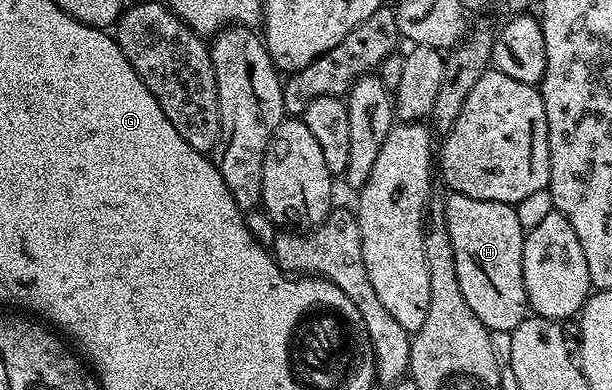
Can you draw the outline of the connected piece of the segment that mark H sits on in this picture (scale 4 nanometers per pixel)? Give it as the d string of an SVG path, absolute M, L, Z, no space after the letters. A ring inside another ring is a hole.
M448 194L447 203L445 202L445 214L447 217L447 228L449 229L449 237L453 245L453 257L457 265L457 281L461 281L461 293L465 293L465 301L469 305L469 309L473 309L473 313L477 313L479 320L486 325L488 331L494 333L496 331L515 331L517 325L521 325L523 319L528 318L529 304L527 302L527 294L525 293L525 281L523 280L523 237L525 234L525 226L519 220L519 215L514 206L510 203L502 203L501 201L485 201L477 197L469 197L468 195Z

